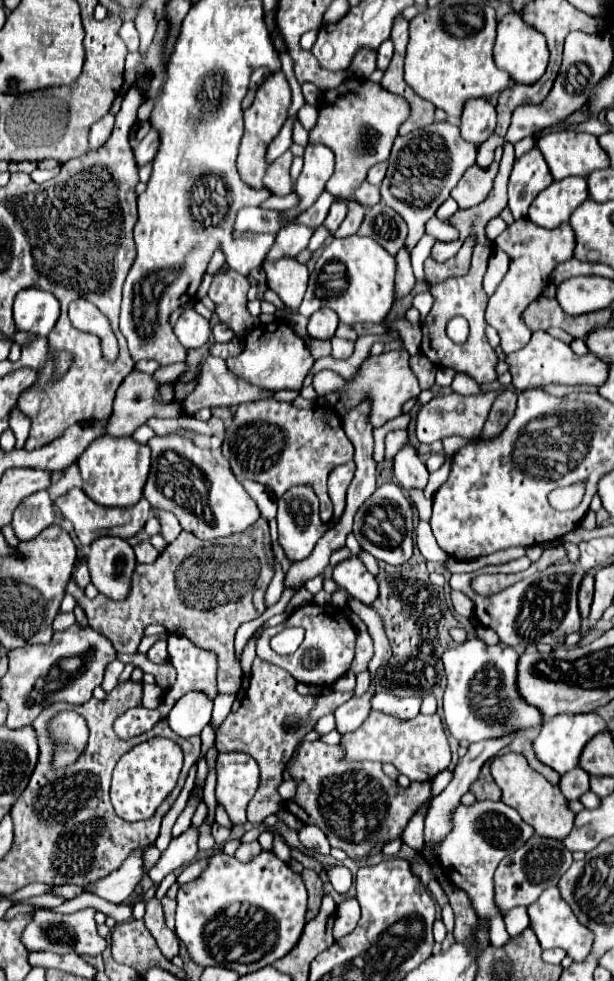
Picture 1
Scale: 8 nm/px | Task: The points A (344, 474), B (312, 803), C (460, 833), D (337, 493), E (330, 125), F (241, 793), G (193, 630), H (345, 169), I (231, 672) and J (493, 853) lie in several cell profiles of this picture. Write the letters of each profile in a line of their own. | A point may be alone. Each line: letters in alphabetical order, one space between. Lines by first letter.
A D
B
C J
E H
F
G I

